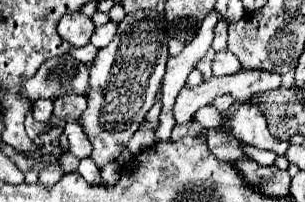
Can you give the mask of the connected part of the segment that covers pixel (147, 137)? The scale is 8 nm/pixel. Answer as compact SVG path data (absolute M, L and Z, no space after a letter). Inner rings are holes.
M157 99L157 103L147 113L144 123L131 138L129 145L127 145L133 155L137 155L139 151L143 151L143 149L147 149L147 147L157 143L155 141L155 131L159 126L159 113L161 113L161 101Z

